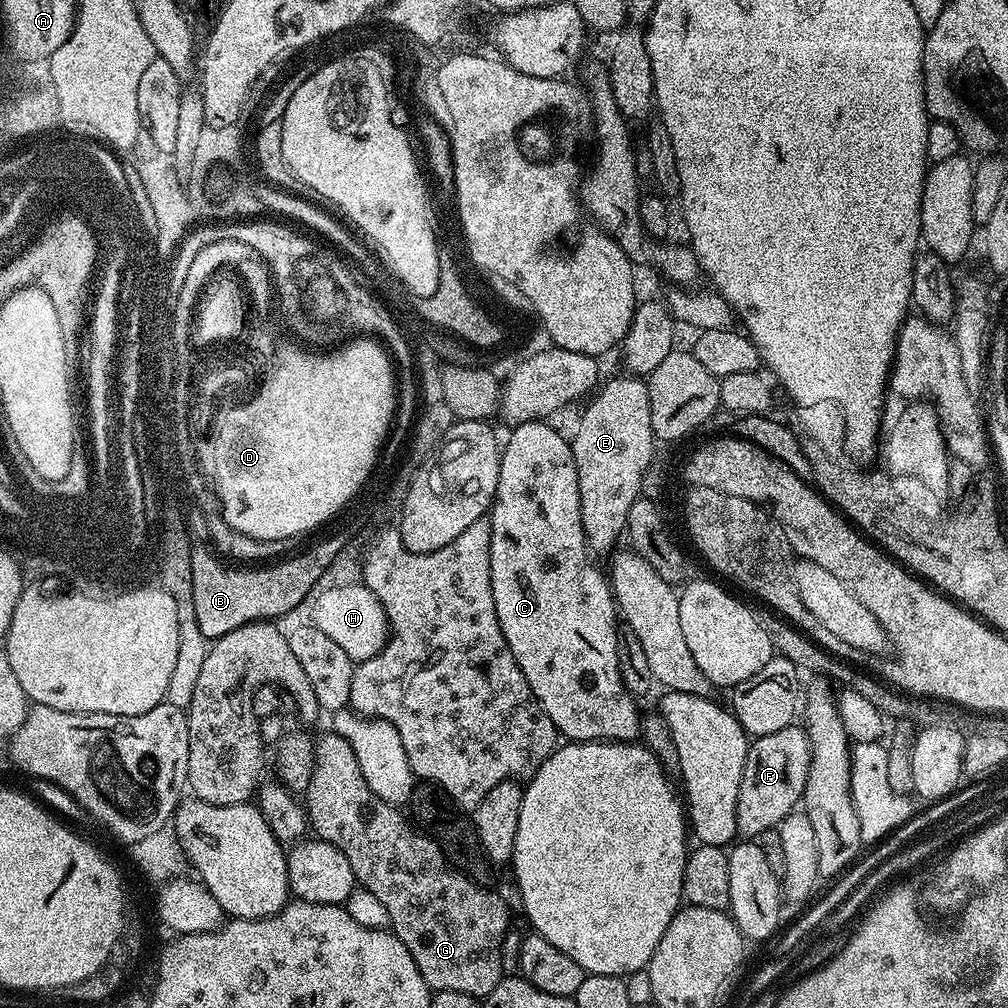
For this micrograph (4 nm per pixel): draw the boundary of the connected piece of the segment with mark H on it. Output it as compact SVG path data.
M363 582L328 588L318 596L315 597L316 605L312 608L311 623L322 630L322 634L334 638L334 642L346 650L350 659L354 662L369 660L384 649L390 635L388 616L384 613L380 599Z

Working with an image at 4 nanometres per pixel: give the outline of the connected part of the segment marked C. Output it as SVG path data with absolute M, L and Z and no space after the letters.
M525 420L511 429L508 441L505 439L500 454L500 477L496 498L490 509L490 523L492 537L490 538L490 580L494 594L494 606L498 614L498 622L502 626L502 634L542 710L554 722L557 733L568 742L587 742L589 740L610 740L613 742L632 742L640 736L642 723L641 713L636 713L637 701L624 688L620 673L620 643L616 637L618 631L618 609L616 597L612 595L612 585L609 577L600 573L595 564L593 553L588 547L588 539L584 533L582 522L582 502L579 500L578 466L575 465L575 456L569 437L563 436L556 428L551 428L544 420Z

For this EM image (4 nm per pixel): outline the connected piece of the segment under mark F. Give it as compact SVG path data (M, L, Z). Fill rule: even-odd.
M800 726L774 730L774 734L755 737L749 743L736 806L736 831L741 837L756 838L767 828L779 826L801 803L811 750Z

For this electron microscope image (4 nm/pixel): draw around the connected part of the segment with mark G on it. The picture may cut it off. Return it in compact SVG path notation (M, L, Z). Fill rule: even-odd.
M328 730L321 740L315 741L318 759L316 769L310 778L306 789L307 807L310 809L311 819L314 821L314 832L319 839L327 840L329 844L333 844L338 850L342 850L342 854L346 854L346 858L350 862L352 869L356 871L356 879L363 887L370 890L370 894L375 894L382 901L382 906L386 906L386 910L390 914L392 923L391 931L395 932L396 937L404 943L406 950L410 950L410 954L414 958L414 962L418 966L418 970L422 974L422 978L428 983L428 987L433 992L441 992L442 990L458 990L462 994L470 994L477 998L489 996L498 985L502 977L505 975L504 960L500 957L500 947L505 936L509 935L508 928L508 904L496 892L491 892L491 887L483 884L477 884L471 880L469 876L465 876L459 868L453 868L448 863L448 857L440 848L440 845L432 839L431 836L425 834L419 827L414 826L413 821L407 815L404 816L399 807L394 804L387 804L382 798L378 798L378 794L374 794L374 790L370 790L370 786L366 786L366 778L362 778L362 770L358 766L358 758L354 758L354 750L350 746L350 742L346 738L342 738L335 730Z

